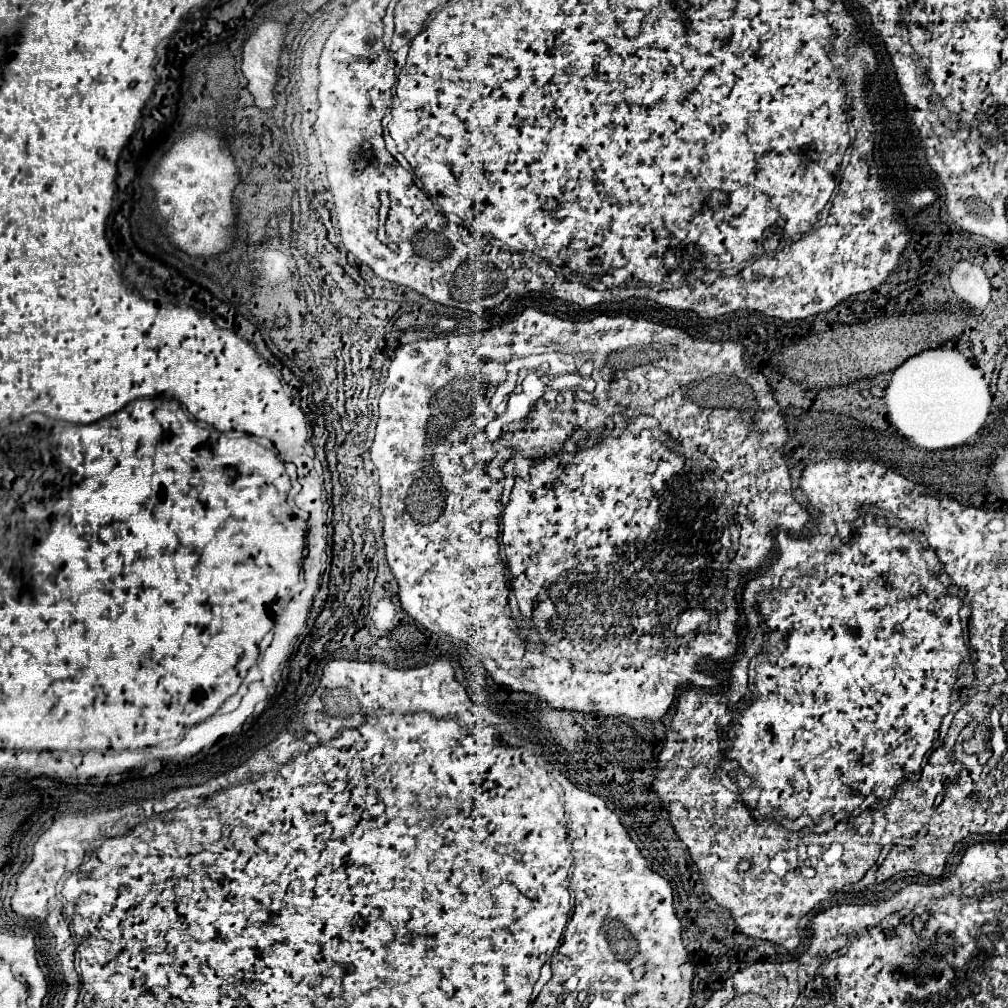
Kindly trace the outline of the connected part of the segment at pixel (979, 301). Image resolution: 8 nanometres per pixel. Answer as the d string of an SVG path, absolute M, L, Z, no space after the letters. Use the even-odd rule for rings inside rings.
M959 261L953 265L949 275L951 287L971 309L983 309L991 301L991 283L979 265Z

